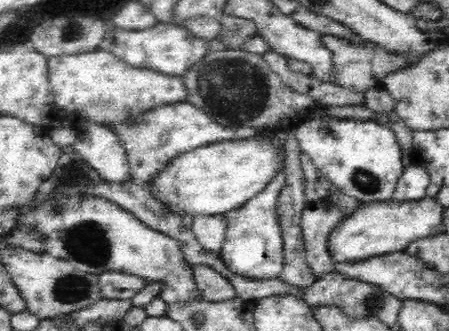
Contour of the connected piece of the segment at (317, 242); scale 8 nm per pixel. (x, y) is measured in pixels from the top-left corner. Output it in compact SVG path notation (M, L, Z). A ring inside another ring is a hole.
M304 149L298 151L298 156L307 178L305 180L307 207L304 208L301 219L305 261L309 274L313 278L319 279L320 276L334 268L329 255L325 251L324 241L328 229L336 224L336 220L340 220L342 216L351 213L360 204L361 200L352 196L352 194L346 193L346 191L342 191L336 183L332 182L327 176L324 176Z

